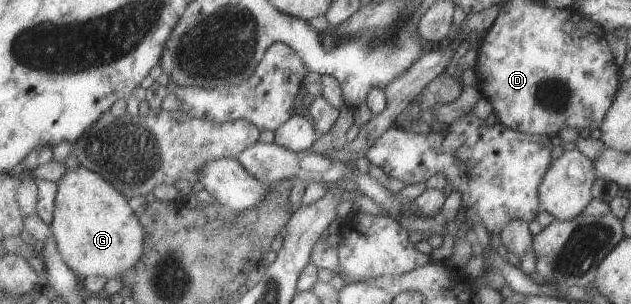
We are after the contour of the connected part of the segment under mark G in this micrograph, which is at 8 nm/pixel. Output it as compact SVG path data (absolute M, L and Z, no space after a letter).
M80 166L74 170L68 170L64 178L58 181L58 196L56 199L56 218L52 223L52 234L56 237L60 252L65 256L66 264L76 273L79 278L87 276L105 277L105 279L120 279L121 276L128 271L131 271L137 262L141 261L141 256L145 253L146 231L143 224L140 222L140 217L131 210L131 206L127 204L127 198L107 179L102 178L101 174L88 170Z

